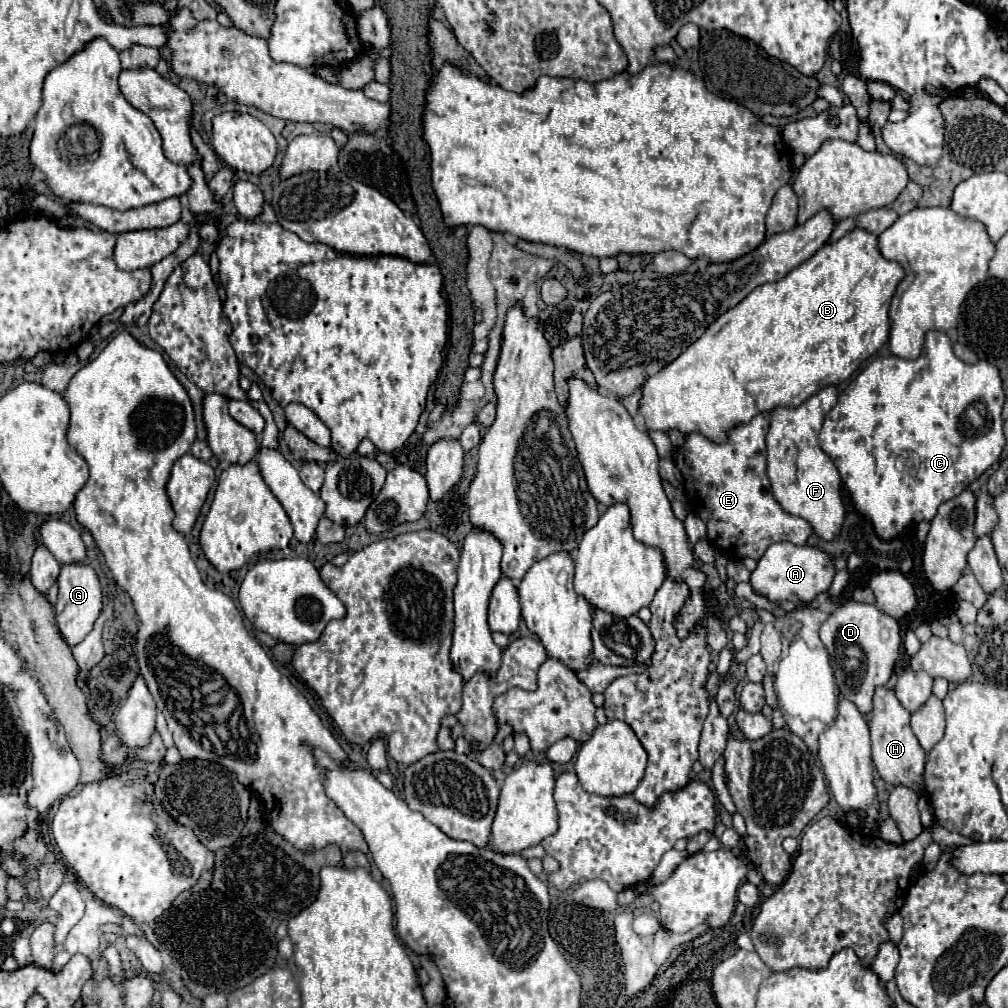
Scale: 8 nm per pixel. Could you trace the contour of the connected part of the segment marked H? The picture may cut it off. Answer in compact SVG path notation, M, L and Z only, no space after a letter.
M880 687L874 695L874 709L868 715L870 737L872 737L872 761L880 777L890 785L904 785L914 793L920 793L924 787L924 761L926 751L918 743L916 735L910 729L910 713L900 705L894 691Z

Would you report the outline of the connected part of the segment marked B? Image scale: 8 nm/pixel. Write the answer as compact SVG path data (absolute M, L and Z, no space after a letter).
M864 229L848 231L840 241L826 243L784 279L756 287L734 309L720 315L680 357L650 375L642 383L638 413L650 431L676 429L682 435L700 433L714 443L724 443L730 429L748 423L758 413L774 407L798 407L812 393L850 379L870 355L888 343L888 305L902 277L902 265L880 255L876 235Z

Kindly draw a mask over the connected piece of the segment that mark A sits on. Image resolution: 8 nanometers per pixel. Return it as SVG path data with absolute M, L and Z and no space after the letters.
M778 541L772 543L762 559L758 561L758 567L750 575L750 585L756 595L766 597L772 603L780 601L802 601L810 603L818 593L824 593L832 579L836 575L834 563L826 553L820 553L820 549L812 549L810 545L792 545L790 541Z

